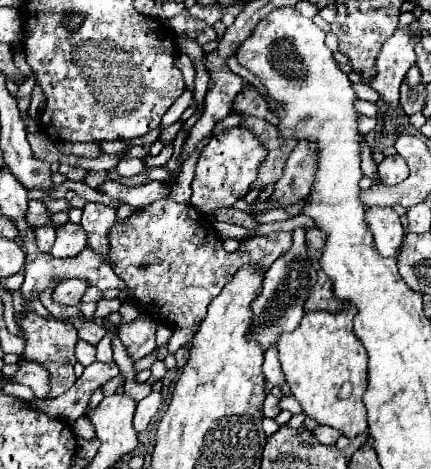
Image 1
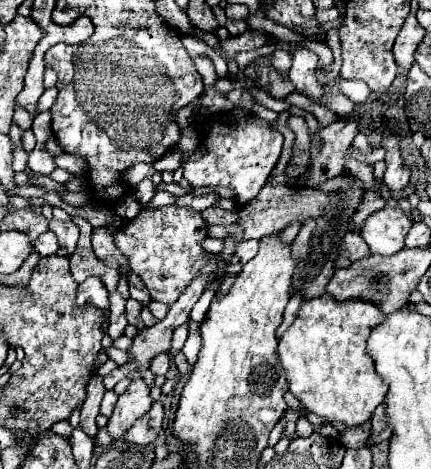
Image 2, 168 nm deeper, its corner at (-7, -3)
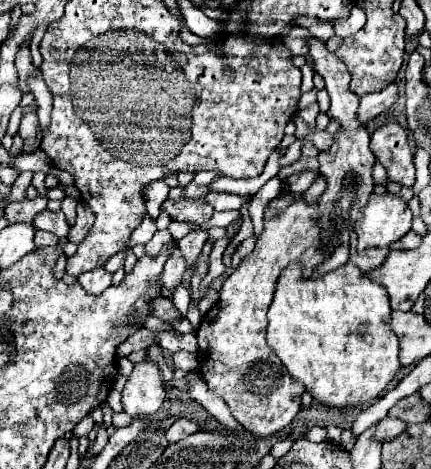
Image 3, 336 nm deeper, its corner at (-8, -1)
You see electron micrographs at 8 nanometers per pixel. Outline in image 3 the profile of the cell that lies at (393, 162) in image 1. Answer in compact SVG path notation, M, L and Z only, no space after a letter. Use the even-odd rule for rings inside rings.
M386 123L372 135L370 149L386 169L388 179L406 187L414 185L414 163L408 145L408 133L398 123Z

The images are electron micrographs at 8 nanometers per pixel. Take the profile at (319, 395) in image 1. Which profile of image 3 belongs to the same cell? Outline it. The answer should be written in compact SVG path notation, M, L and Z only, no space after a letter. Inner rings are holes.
M292 263L278 279L274 301L268 309L266 341L268 347L274 349L280 361L286 365L290 377L300 381L312 399L338 409L354 407L378 399L400 369L398 337L390 327L390 313L392 309L388 305L386 289L364 277L358 267L346 263L318 279L302 279L300 263ZM360 323L370 325L364 337L358 335Z

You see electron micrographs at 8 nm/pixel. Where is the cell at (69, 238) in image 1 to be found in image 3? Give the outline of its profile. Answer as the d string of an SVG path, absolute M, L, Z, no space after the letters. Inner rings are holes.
M44 211L44 213L38 213L38 217L34 217L34 227L36 229L42 229L42 231L50 231L58 237L66 237L70 227L64 219L64 213L58 211L58 213L52 213L52 211Z

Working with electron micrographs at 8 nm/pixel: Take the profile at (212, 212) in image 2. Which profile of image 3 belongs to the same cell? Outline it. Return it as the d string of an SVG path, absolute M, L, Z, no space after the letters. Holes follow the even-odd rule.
M172 187L168 193L168 199L162 205L174 221L188 221L188 223L198 223L198 225L206 223L214 213L212 205L208 205L206 201L186 199L182 195L182 187Z

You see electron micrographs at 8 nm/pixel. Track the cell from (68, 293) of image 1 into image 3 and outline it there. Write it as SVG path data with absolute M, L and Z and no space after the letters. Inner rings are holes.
M96 267L88 273L82 273L78 277L78 283L84 287L84 291L88 295L100 295L104 289L108 289L112 285L112 275L106 273L102 267Z

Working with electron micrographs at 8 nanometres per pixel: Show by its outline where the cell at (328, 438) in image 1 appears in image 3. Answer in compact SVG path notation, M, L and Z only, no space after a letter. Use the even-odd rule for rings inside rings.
M386 417L386 419L378 421L378 427L376 427L376 439L378 439L378 441L382 441L382 443L384 443L384 441L390 441L390 439L398 436L405 429L406 423L404 423L404 421Z

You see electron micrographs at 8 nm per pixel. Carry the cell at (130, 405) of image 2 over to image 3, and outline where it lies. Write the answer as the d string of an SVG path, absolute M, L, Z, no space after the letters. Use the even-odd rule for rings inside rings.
M154 361L136 363L122 389L122 407L130 417L152 417L164 401L164 379Z

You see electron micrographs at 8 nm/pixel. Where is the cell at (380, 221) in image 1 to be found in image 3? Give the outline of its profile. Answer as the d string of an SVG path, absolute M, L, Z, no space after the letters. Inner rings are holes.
M390 193L384 197L372 195L364 207L364 217L356 225L358 249L388 247L390 243L404 237L410 227L412 211L400 197Z

